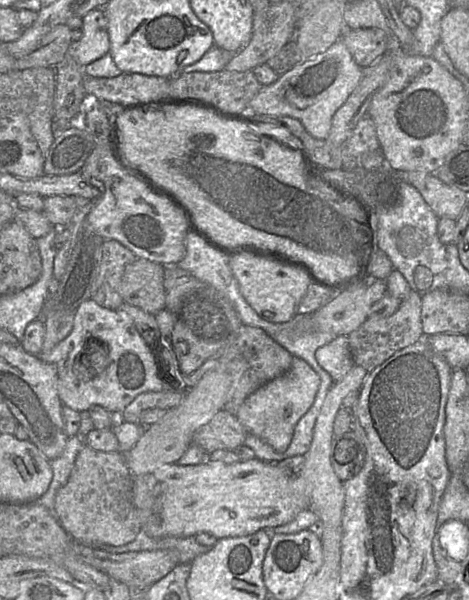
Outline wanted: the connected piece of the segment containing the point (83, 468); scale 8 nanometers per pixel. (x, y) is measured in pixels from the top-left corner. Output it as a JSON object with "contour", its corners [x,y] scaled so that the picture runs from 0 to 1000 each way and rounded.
{"contour":[[[177,742],[164,757],[143,805],[119,822],[119,865],[151,900],[190,912],[203,908],[262,910],[284,902],[301,883],[299,860],[286,840],[284,790],[271,777],[267,757],[220,753]]]}

